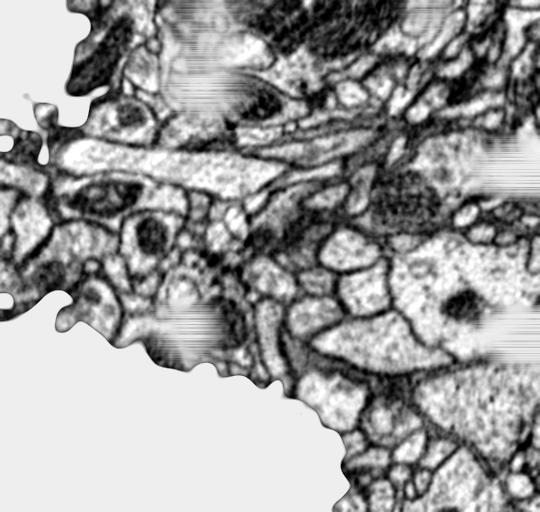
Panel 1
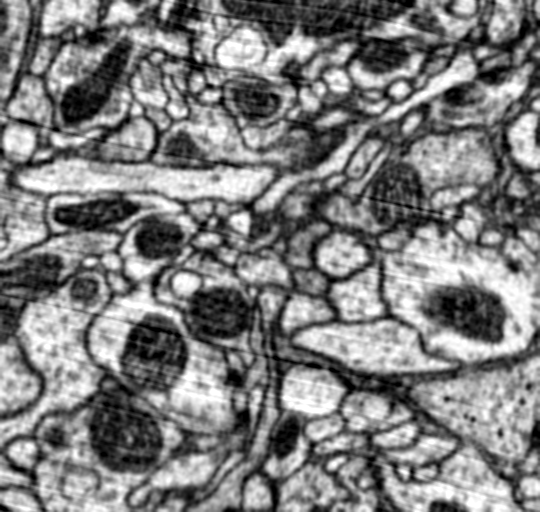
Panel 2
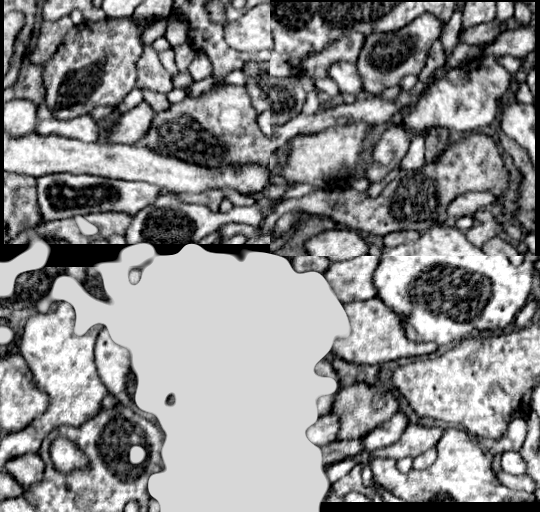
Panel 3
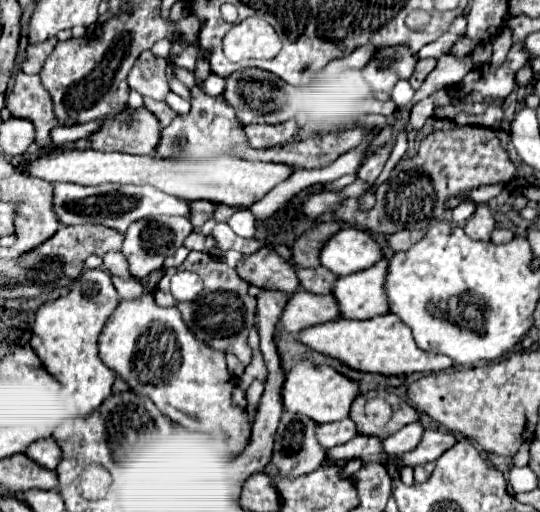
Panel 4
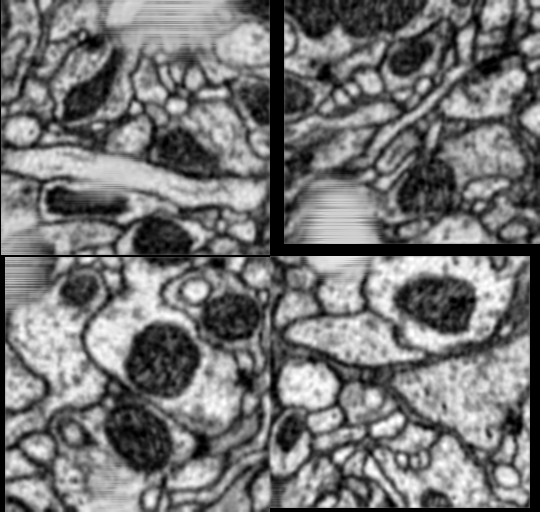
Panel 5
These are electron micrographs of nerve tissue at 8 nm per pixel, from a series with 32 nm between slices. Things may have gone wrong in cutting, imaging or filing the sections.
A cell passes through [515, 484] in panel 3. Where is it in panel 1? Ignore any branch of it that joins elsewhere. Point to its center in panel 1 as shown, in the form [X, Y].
[535, 505]

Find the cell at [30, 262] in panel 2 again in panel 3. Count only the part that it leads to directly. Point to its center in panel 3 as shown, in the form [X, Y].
[40, 275]

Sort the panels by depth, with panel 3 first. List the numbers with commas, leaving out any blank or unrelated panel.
3, 5, 2, 4, 1

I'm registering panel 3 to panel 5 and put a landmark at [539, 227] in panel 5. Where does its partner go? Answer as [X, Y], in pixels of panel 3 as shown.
[525, 243]

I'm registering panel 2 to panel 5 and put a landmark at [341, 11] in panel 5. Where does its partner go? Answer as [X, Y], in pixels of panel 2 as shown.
[302, 9]

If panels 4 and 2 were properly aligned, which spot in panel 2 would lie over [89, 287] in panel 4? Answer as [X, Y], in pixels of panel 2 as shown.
[83, 285]

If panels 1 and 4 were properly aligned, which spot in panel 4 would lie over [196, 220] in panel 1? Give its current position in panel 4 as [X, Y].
[201, 226]

